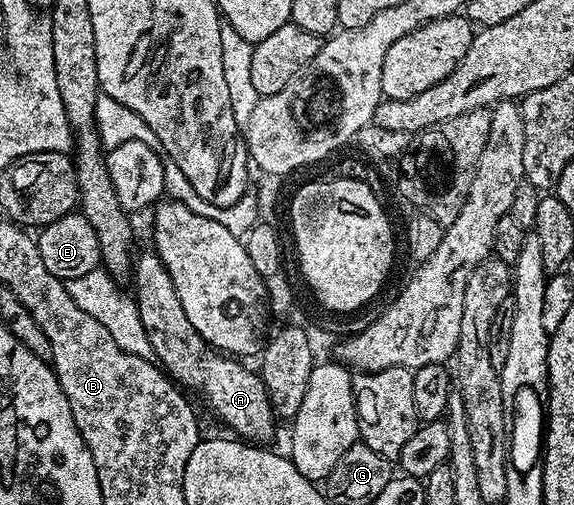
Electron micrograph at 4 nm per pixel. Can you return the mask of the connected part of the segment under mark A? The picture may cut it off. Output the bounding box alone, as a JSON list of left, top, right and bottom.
[133,251,277,443]

